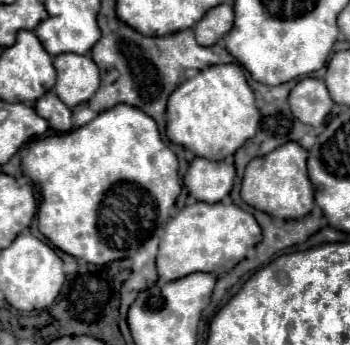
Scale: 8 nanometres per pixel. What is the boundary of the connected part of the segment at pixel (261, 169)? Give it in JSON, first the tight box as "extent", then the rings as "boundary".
{"extent":[242,141,314,219],"boundary":[[[290,141],[276,151],[256,157],[248,163],[242,181],[242,199],[258,211],[264,211],[278,219],[300,219],[308,215],[314,207],[312,185],[308,183],[306,173],[306,159],[308,151],[298,143]]]}

